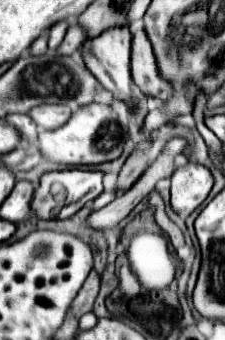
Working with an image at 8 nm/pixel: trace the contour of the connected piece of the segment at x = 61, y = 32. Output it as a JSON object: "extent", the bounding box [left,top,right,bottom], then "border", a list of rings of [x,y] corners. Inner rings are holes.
{"extent":[48,21,68,49],"border":[[[60,21],[60,23],[54,23],[50,29],[48,29],[48,49],[56,49],[60,43],[62,43],[62,39],[64,39],[64,35],[66,35],[66,31],[68,31],[68,21]]]}

